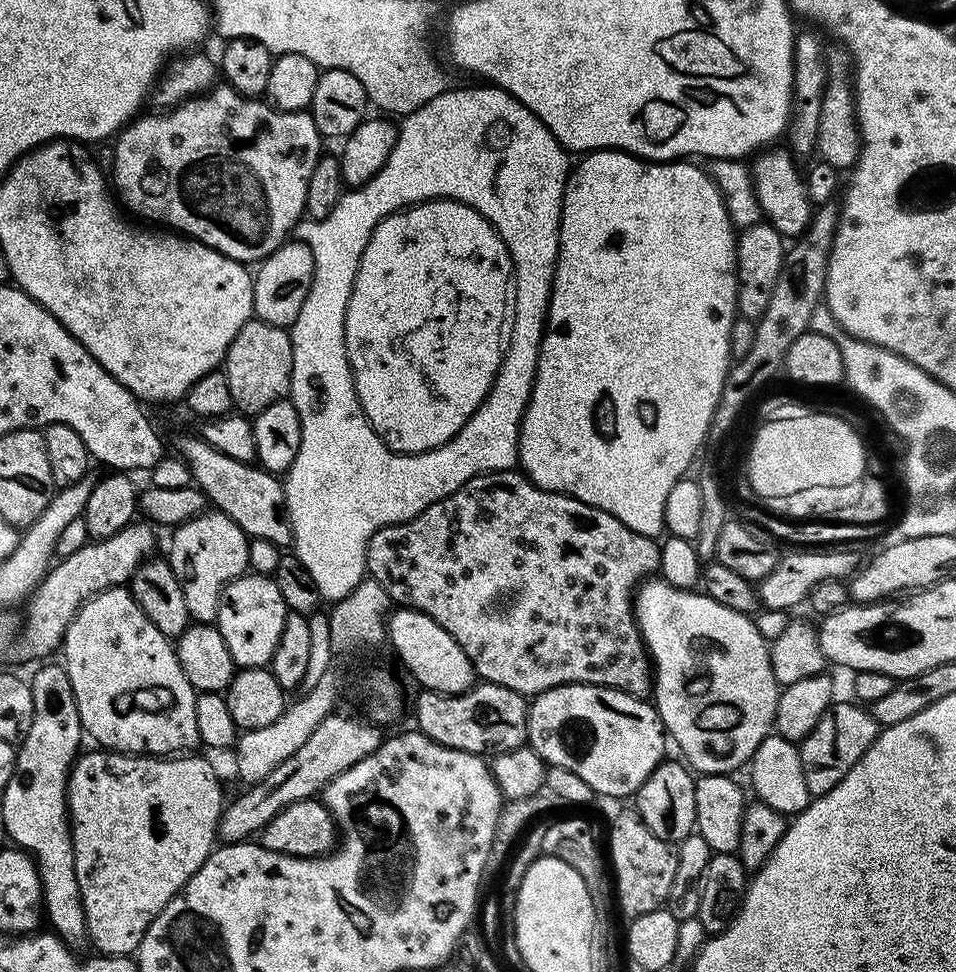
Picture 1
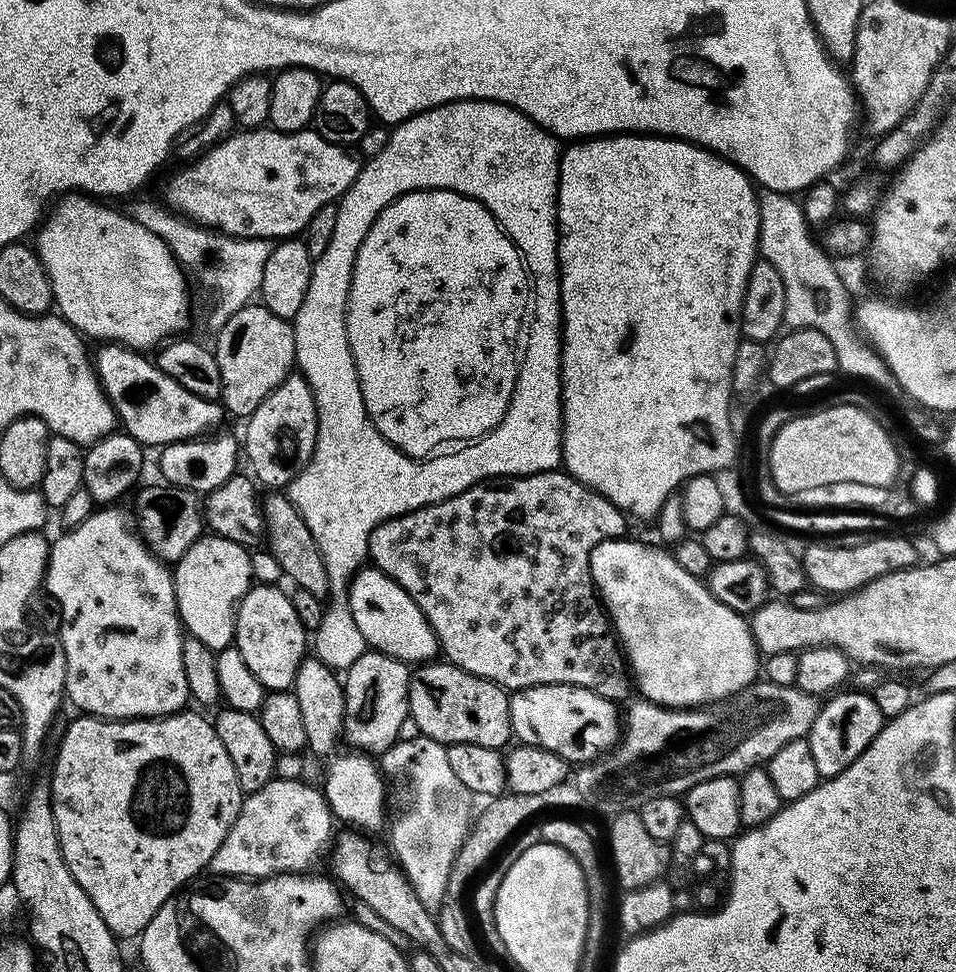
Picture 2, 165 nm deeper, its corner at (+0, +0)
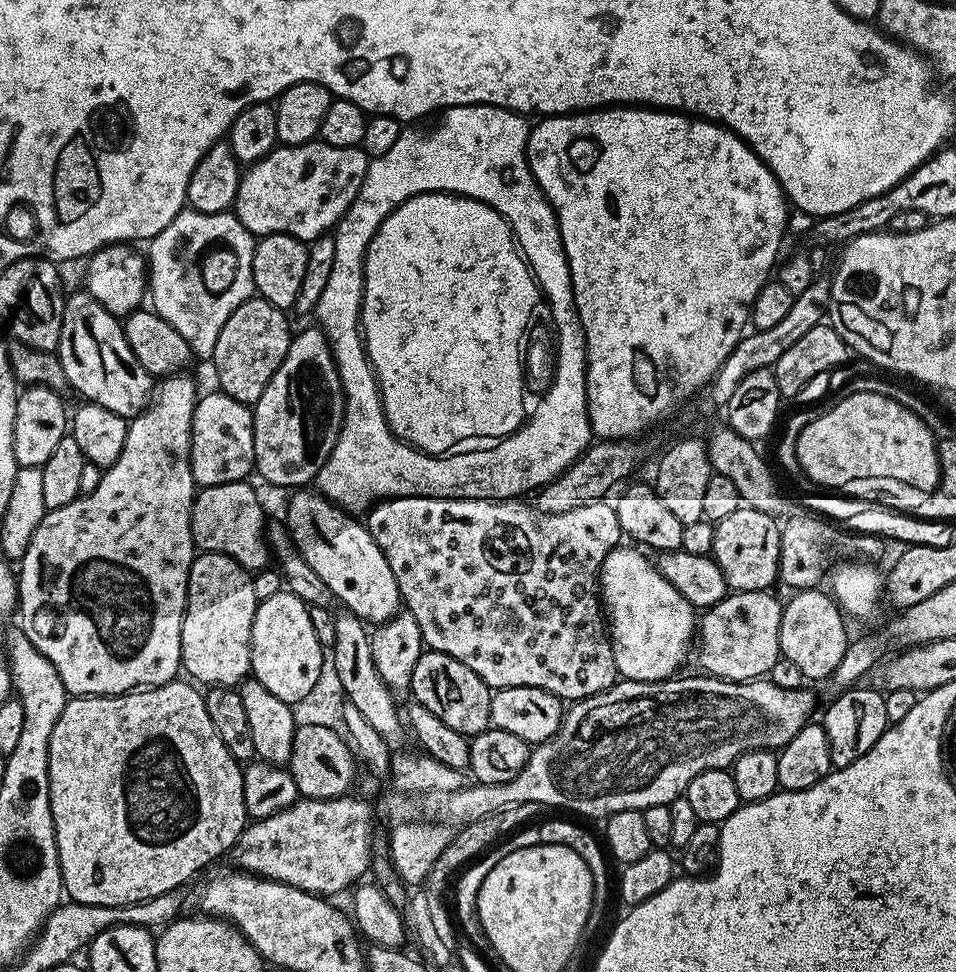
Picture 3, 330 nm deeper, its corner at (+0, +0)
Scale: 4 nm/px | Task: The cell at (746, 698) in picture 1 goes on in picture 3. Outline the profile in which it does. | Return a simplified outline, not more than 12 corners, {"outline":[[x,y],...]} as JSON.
{"outline":[[643,551],[598,581],[617,673],[671,680],[698,628]]}

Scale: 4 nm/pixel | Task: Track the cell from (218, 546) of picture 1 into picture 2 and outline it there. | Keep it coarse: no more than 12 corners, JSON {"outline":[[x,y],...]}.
{"outline":[[205,534],[175,561],[187,635],[214,653],[236,638],[254,583],[249,549]]}

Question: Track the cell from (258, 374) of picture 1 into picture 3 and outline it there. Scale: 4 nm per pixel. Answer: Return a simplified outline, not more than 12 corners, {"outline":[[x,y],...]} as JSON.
{"outline":[[263,298],[230,314],[210,361],[219,391],[256,405],[294,335]]}

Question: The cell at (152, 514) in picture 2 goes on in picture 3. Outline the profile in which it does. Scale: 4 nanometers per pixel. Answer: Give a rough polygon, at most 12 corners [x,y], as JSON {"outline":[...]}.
{"outline":[[248,480],[200,488],[192,543],[250,574],[269,567]]}

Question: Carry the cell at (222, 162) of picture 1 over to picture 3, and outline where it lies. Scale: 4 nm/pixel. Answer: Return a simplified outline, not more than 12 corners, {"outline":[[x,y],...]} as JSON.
{"outline":[[277,146],[241,175],[253,236],[311,242],[366,178],[364,149]]}

